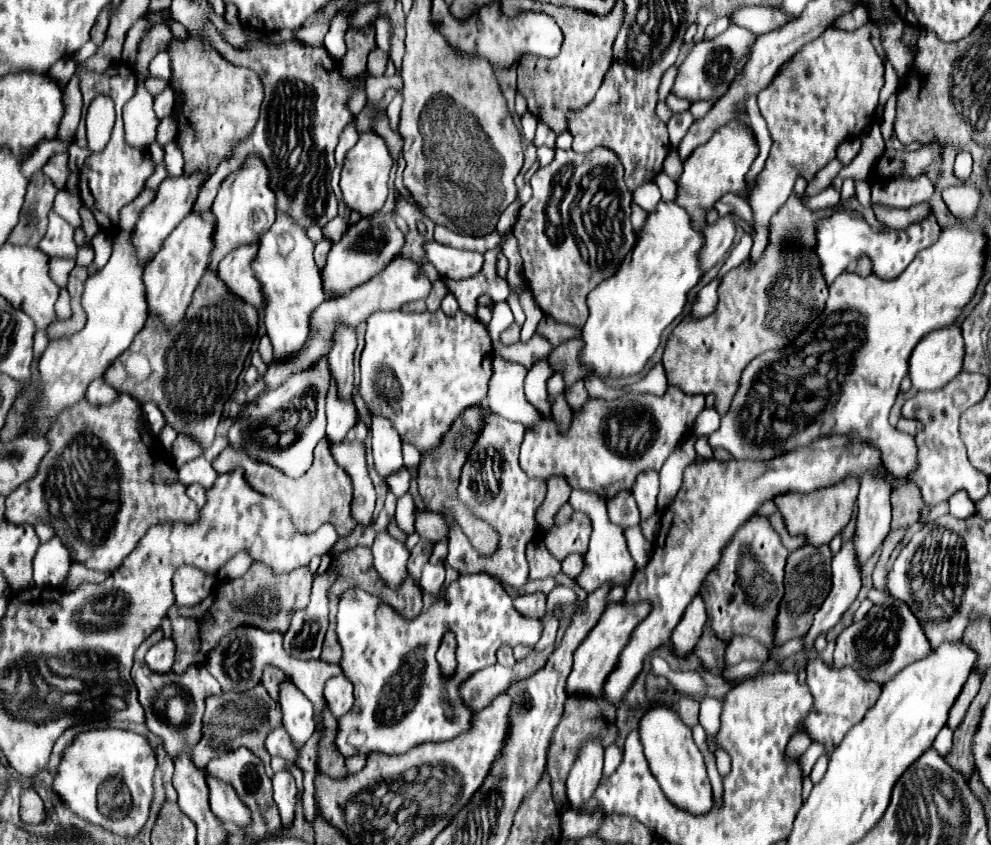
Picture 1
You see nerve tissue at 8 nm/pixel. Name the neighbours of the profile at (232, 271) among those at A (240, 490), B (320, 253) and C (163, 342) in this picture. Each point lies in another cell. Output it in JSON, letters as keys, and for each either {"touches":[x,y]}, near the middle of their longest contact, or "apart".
{"A":"apart","B":"apart","C":{"touches":[235,292]}}

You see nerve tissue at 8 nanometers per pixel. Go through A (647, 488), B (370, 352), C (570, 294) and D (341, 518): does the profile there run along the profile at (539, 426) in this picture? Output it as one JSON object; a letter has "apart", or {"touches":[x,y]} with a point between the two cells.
{"A":{"touches":[639,472]},"B":{"touches":[490,377]},"C":"apart","D":"apart"}

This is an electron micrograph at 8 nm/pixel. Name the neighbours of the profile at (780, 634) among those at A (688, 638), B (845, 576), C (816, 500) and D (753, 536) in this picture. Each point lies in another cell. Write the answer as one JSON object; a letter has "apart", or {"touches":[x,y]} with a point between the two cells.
{"A":"apart","B":{"touches":[825,598]},"C":{"touches":[817,544]},"D":{"touches":[781,599]}}

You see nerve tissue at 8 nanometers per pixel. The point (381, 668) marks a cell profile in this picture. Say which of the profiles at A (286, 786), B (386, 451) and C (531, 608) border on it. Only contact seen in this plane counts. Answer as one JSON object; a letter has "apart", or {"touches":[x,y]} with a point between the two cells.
{"A":"apart","B":"apart","C":{"touches":[521,613]}}

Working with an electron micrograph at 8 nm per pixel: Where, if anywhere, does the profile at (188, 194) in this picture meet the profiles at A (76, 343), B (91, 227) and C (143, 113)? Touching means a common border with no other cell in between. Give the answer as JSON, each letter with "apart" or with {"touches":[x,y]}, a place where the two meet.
{"A":{"touches":[135,249]},"B":"apart","C":"apart"}

